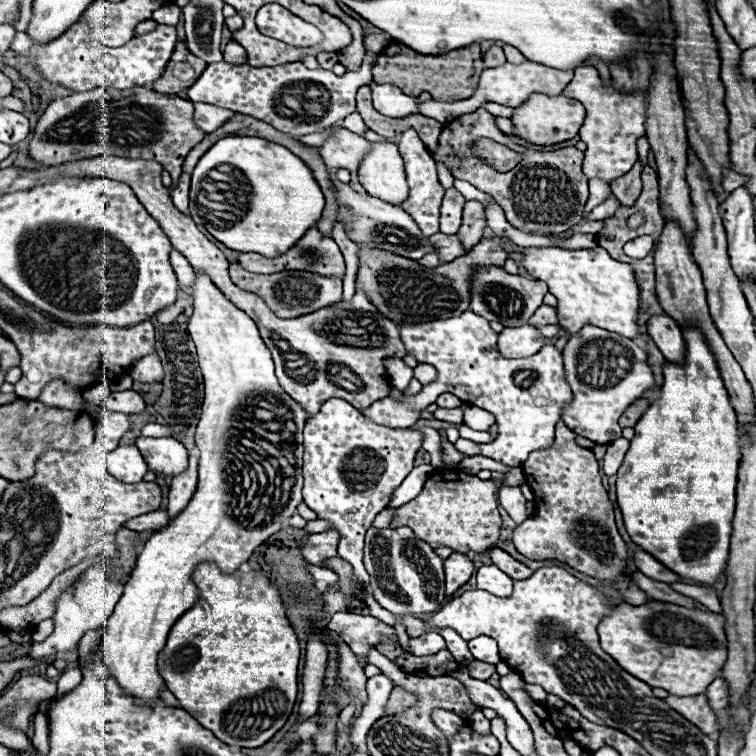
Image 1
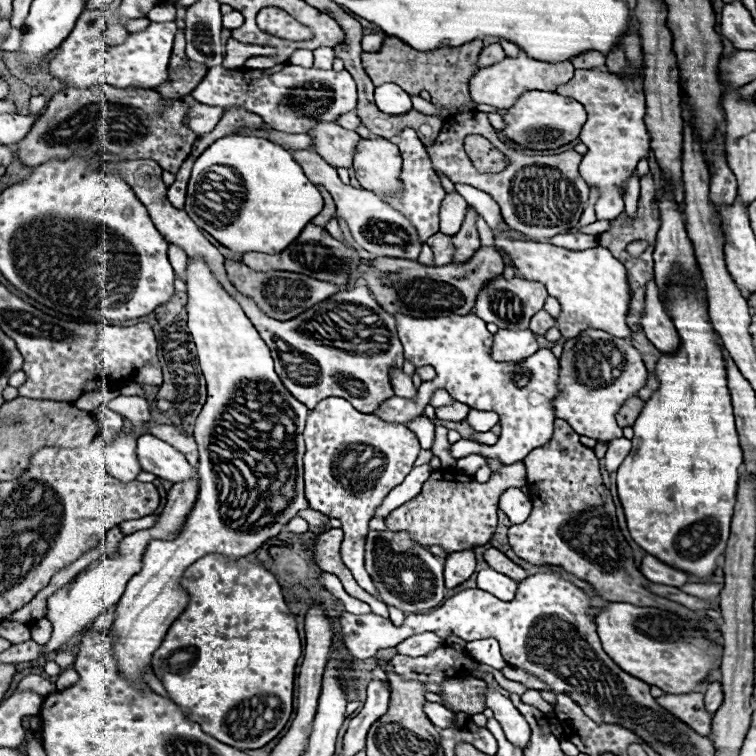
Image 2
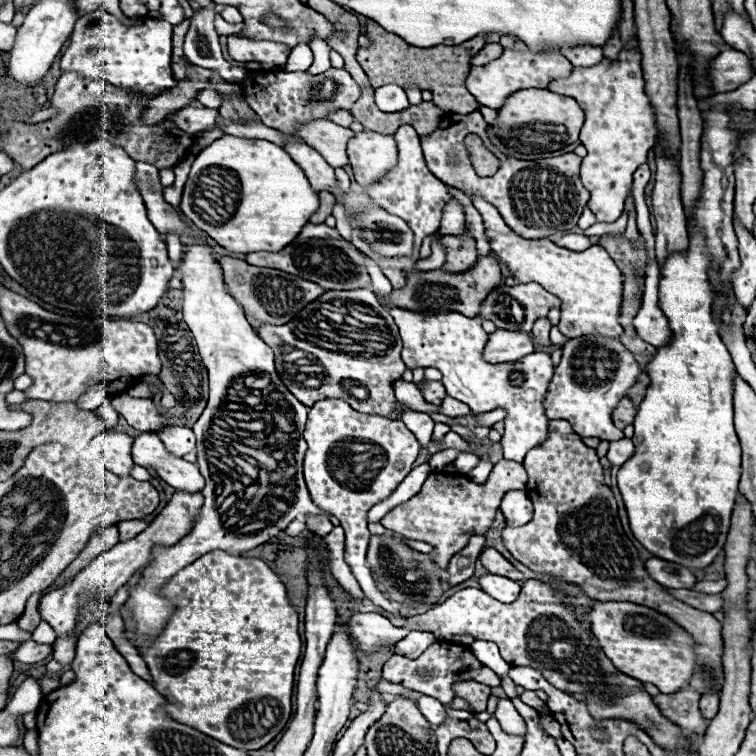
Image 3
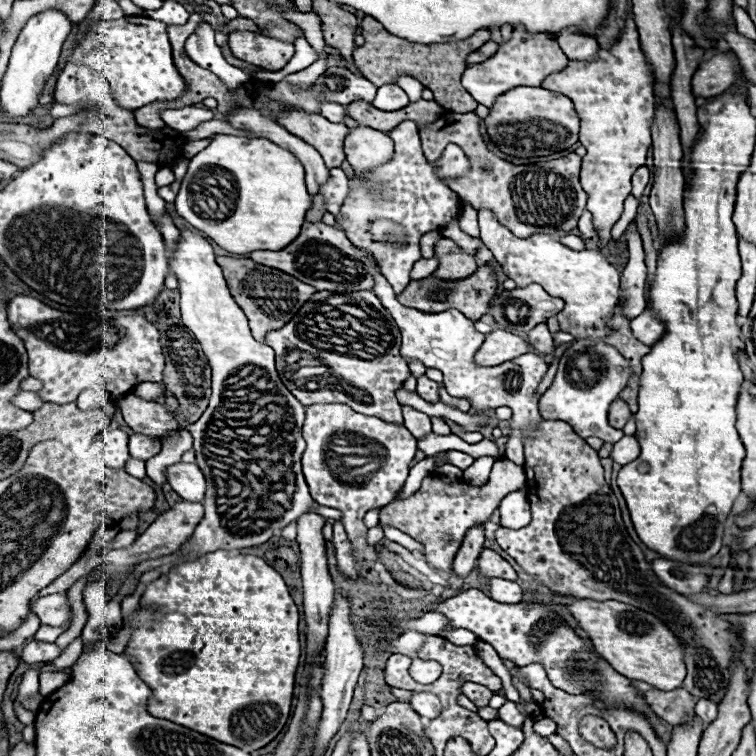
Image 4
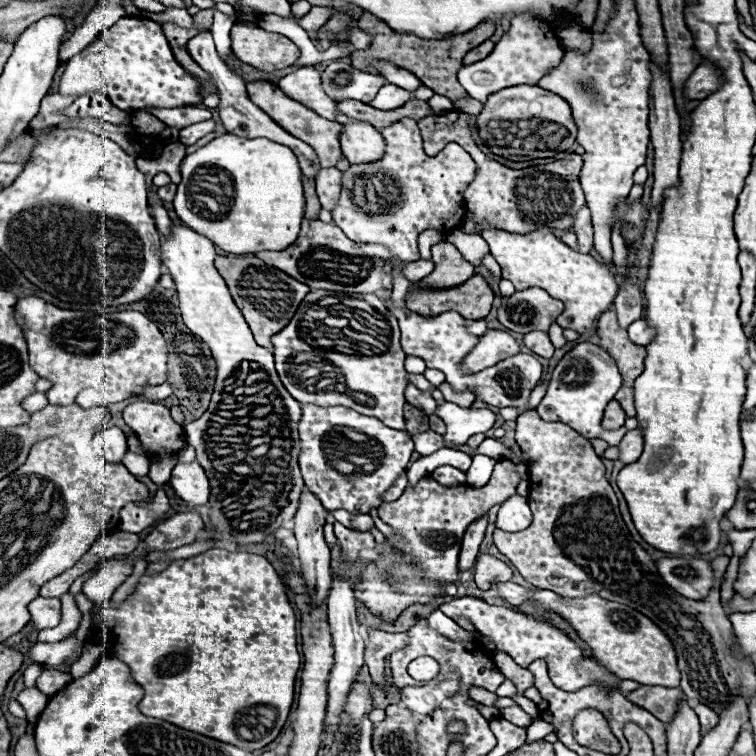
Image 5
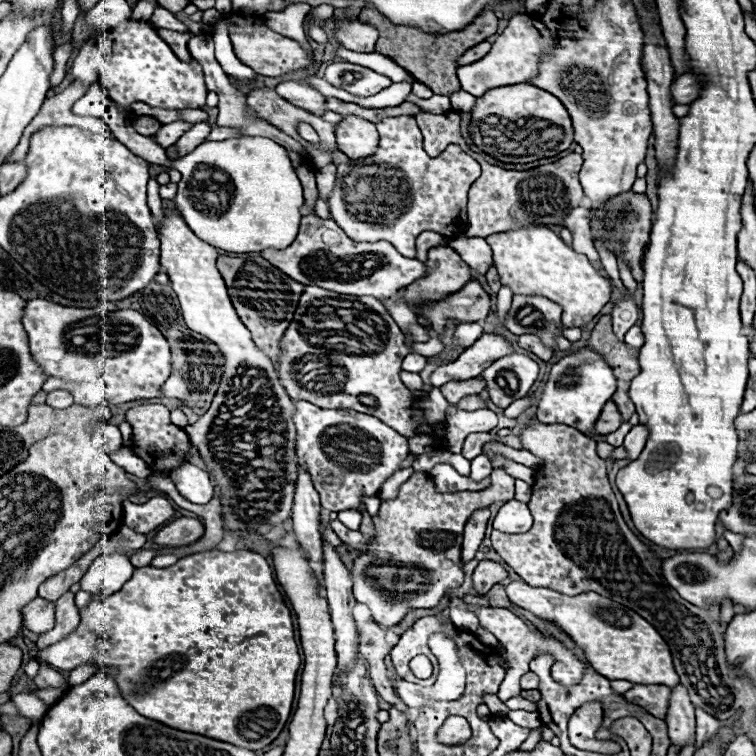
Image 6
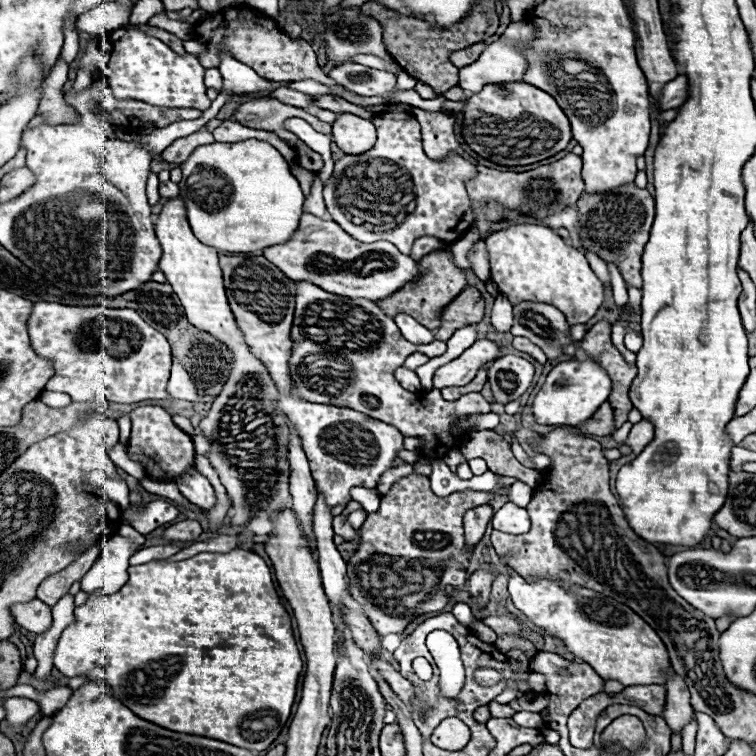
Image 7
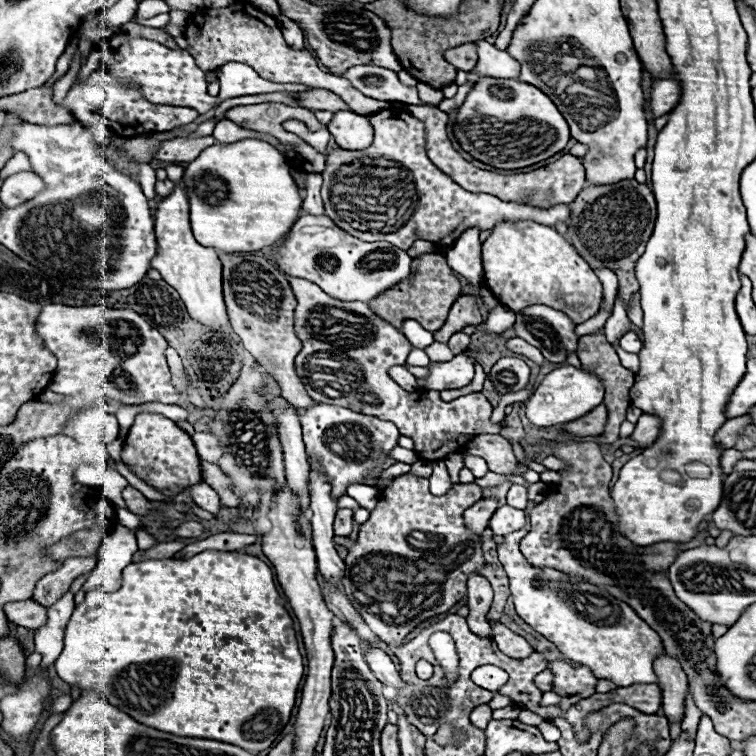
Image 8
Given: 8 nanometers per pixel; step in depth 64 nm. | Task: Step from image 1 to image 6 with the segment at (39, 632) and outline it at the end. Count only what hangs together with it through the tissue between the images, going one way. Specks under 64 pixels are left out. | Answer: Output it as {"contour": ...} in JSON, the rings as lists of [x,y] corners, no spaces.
{"contour":[[[66,592],[56,600],[56,626],[40,634],[40,638],[36,640],[36,648],[44,650],[60,642],[60,638],[66,636],[66,632],[72,632],[78,624],[80,624],[80,616],[78,616],[78,608],[74,606],[74,594]]]}

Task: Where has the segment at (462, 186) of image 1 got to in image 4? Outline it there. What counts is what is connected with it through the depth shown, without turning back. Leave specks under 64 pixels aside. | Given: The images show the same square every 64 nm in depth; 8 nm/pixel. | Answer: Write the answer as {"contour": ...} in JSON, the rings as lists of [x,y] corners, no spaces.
{"contour":[[[480,210],[478,212],[478,222],[480,222],[480,238],[482,238],[482,242],[490,248],[490,252],[494,254],[494,258],[502,266],[504,274],[508,278],[512,278],[516,282],[516,286],[540,284],[548,294],[558,296],[558,298],[562,298],[566,302],[564,310],[558,314],[560,330],[570,332],[574,338],[588,338],[588,336],[604,338],[610,332],[608,326],[604,324],[604,320],[612,314],[614,306],[618,304],[620,272],[606,260],[606,256],[600,250],[576,252],[576,250],[570,250],[564,244],[552,240],[548,234],[532,234],[528,238],[516,238],[508,228],[498,224],[498,220],[494,218],[494,214],[490,210]]]}

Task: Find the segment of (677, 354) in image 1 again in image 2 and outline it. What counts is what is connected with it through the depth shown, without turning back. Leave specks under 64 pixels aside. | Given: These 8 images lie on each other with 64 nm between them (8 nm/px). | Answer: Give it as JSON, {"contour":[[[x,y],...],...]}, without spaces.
{"contour":[[[654,276],[646,284],[646,306],[644,314],[640,318],[640,326],[646,334],[646,338],[660,350],[660,352],[674,352],[678,348],[678,332],[672,324],[672,318],[664,312],[660,296],[658,296],[658,286]]]}

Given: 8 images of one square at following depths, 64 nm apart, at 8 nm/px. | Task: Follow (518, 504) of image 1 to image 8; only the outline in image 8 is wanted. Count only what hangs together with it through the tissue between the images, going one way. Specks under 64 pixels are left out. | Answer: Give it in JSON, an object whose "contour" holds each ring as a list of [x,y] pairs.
{"contour":[[[508,504],[500,506],[490,518],[490,528],[498,536],[506,536],[514,530],[520,530],[522,526],[524,526],[524,510],[516,510]]]}

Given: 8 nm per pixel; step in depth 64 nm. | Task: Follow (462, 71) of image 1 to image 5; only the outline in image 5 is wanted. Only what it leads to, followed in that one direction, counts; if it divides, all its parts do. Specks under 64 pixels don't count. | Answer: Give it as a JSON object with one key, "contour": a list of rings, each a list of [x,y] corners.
{"contour":[[[364,12],[358,20],[358,24],[362,30],[374,34],[374,42],[370,44],[368,50],[354,50],[352,52],[352,66],[356,64],[358,70],[378,74],[374,70],[374,66],[370,64],[370,60],[374,60],[374,58],[390,60],[394,66],[400,66],[400,68],[414,72],[414,76],[418,76],[418,80],[424,86],[432,88],[436,94],[448,96],[450,100],[458,100],[458,98],[466,96],[464,88],[456,80],[456,72],[462,68],[464,54],[476,46],[480,46],[484,40],[488,40],[496,30],[494,20],[484,20],[484,24],[472,28],[472,32],[464,32],[464,36],[452,36],[448,40],[420,40],[418,36],[412,36],[412,34],[392,32],[392,28],[388,28],[388,24],[384,24],[378,16],[372,16],[370,12]]]}

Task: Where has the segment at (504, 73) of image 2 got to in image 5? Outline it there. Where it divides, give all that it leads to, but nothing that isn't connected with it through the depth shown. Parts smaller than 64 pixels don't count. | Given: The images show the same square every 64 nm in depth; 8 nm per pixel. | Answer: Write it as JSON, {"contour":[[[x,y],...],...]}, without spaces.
{"contour":[[[514,16],[510,20],[508,32],[504,32],[504,36],[496,42],[492,54],[488,54],[476,64],[462,66],[458,80],[472,98],[484,102],[492,92],[498,92],[502,88],[518,84],[536,84],[544,76],[544,72],[560,64],[560,58],[562,46],[552,28],[546,26],[544,30],[544,24],[540,24],[538,20],[528,20],[528,16]]]}

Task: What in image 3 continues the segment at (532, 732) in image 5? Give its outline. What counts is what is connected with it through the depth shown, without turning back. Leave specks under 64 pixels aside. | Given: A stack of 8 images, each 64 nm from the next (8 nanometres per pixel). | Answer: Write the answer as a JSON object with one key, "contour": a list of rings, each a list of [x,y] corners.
{"contour":[[[540,716],[540,728],[554,738],[560,738],[560,724],[552,716]]]}

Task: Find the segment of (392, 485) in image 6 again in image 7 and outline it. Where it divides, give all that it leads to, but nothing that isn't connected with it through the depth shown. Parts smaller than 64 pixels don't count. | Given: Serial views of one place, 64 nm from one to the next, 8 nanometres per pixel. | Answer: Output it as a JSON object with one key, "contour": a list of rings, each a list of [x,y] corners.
{"contour":[[[400,464],[400,466],[390,468],[388,472],[384,472],[384,476],[380,476],[380,484],[376,486],[378,492],[380,492],[380,494],[386,494],[396,480],[400,480],[400,478],[404,478],[404,476],[408,476],[408,474],[410,474],[410,464]]]}

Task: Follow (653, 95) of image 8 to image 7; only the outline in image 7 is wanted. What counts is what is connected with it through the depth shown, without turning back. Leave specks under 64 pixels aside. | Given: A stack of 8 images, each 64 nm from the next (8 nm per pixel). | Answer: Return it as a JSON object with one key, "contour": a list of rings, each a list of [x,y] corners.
{"contour":[[[678,76],[676,80],[670,80],[670,84],[666,84],[660,90],[658,96],[658,108],[660,110],[670,110],[670,108],[680,108],[688,98],[688,80],[686,76]]]}

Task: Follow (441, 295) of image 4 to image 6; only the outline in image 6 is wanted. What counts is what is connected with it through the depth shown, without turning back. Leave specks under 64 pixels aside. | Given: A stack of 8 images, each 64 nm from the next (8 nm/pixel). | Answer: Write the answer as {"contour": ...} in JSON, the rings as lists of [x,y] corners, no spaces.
{"contour":[[[468,282],[460,292],[454,292],[444,300],[426,306],[424,314],[432,322],[432,328],[440,334],[444,332],[444,326],[448,324],[450,318],[454,318],[458,324],[478,322],[488,316],[488,310],[490,310],[488,294],[482,290],[478,282]]]}

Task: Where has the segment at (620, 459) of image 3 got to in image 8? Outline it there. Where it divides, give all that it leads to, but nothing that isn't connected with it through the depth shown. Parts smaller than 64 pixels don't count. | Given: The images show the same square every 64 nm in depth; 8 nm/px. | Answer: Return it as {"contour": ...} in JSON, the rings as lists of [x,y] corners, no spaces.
{"contour":[[[642,414],[640,420],[636,422],[636,428],[630,436],[630,440],[636,444],[636,446],[648,446],[656,440],[660,432],[660,418],[658,416],[652,416],[652,414]]]}

